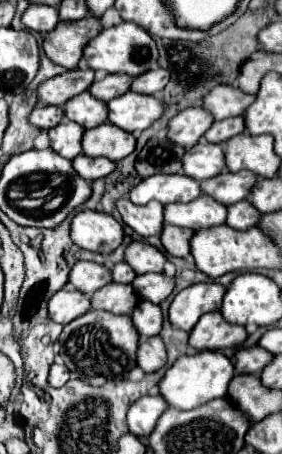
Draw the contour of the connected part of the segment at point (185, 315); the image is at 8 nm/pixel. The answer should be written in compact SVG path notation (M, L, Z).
M206 282L206 284L192 284L178 292L170 304L170 322L172 326L190 332L198 318L206 312L216 312L222 306L226 288L218 282Z

